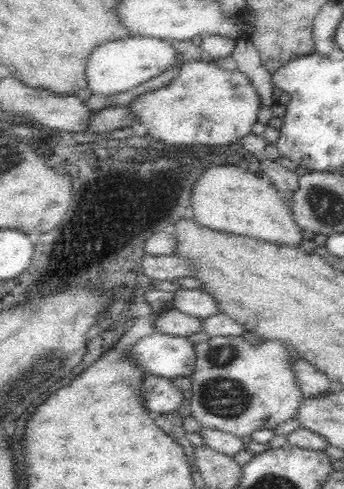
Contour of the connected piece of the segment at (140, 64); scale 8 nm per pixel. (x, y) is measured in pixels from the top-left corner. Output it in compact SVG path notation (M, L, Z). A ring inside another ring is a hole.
M130 36L110 40L90 52L85 65L85 87L95 97L119 94L164 73L177 59L178 55L170 42L161 39Z

